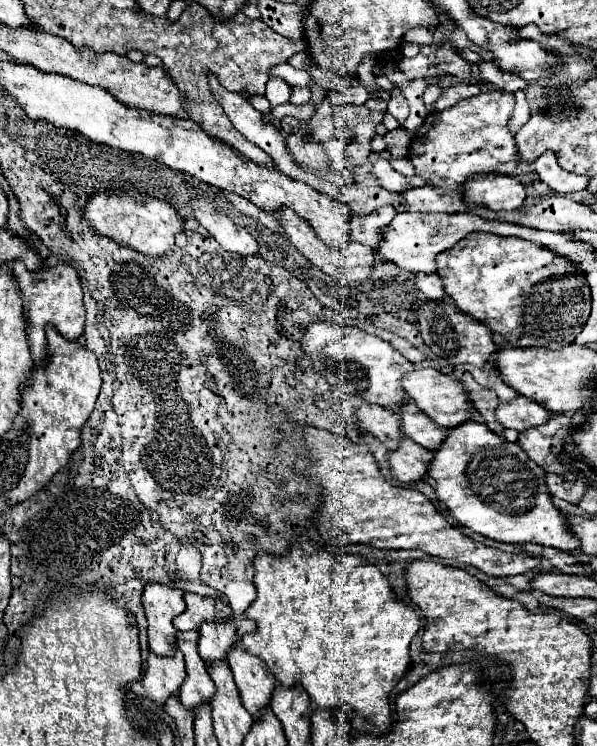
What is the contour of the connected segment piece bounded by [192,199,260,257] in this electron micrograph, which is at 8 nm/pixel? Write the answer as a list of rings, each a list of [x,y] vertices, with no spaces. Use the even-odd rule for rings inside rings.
[[[194,199],[192,201],[192,209],[194,209],[194,217],[200,225],[204,225],[210,235],[230,253],[238,253],[238,255],[252,255],[258,257],[260,255],[260,245],[258,241],[242,227],[234,225],[228,217],[224,217],[222,213],[218,213],[212,205],[212,201],[208,199]]]

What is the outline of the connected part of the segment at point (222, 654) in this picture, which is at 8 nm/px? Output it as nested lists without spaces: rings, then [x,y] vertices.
[[[244,615],[230,617],[226,625],[202,623],[198,639],[200,657],[206,665],[212,665],[212,661],[226,661],[228,651],[238,645],[246,633],[254,633],[254,623],[246,621]]]

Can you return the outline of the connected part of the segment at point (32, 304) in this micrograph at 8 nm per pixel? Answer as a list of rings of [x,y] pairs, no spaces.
[[[14,261],[12,265],[12,275],[14,281],[18,281],[18,291],[22,293],[22,305],[24,305],[24,319],[26,319],[26,337],[28,337],[28,345],[30,345],[30,353],[36,365],[42,365],[46,359],[46,335],[44,329],[46,325],[56,327],[56,331],[68,339],[68,341],[76,341],[82,333],[84,333],[84,319],[86,319],[86,311],[84,311],[84,303],[82,303],[82,287],[80,287],[80,279],[78,273],[72,265],[58,265],[54,269],[46,269],[44,279],[34,279],[34,275],[20,263]]]

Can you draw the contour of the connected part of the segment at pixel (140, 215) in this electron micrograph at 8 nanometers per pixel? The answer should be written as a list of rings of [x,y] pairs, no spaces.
[[[134,189],[126,193],[108,191],[92,195],[84,207],[84,219],[98,235],[150,257],[162,257],[172,251],[174,237],[184,229],[184,221],[168,201],[146,197],[144,193],[136,193]]]

